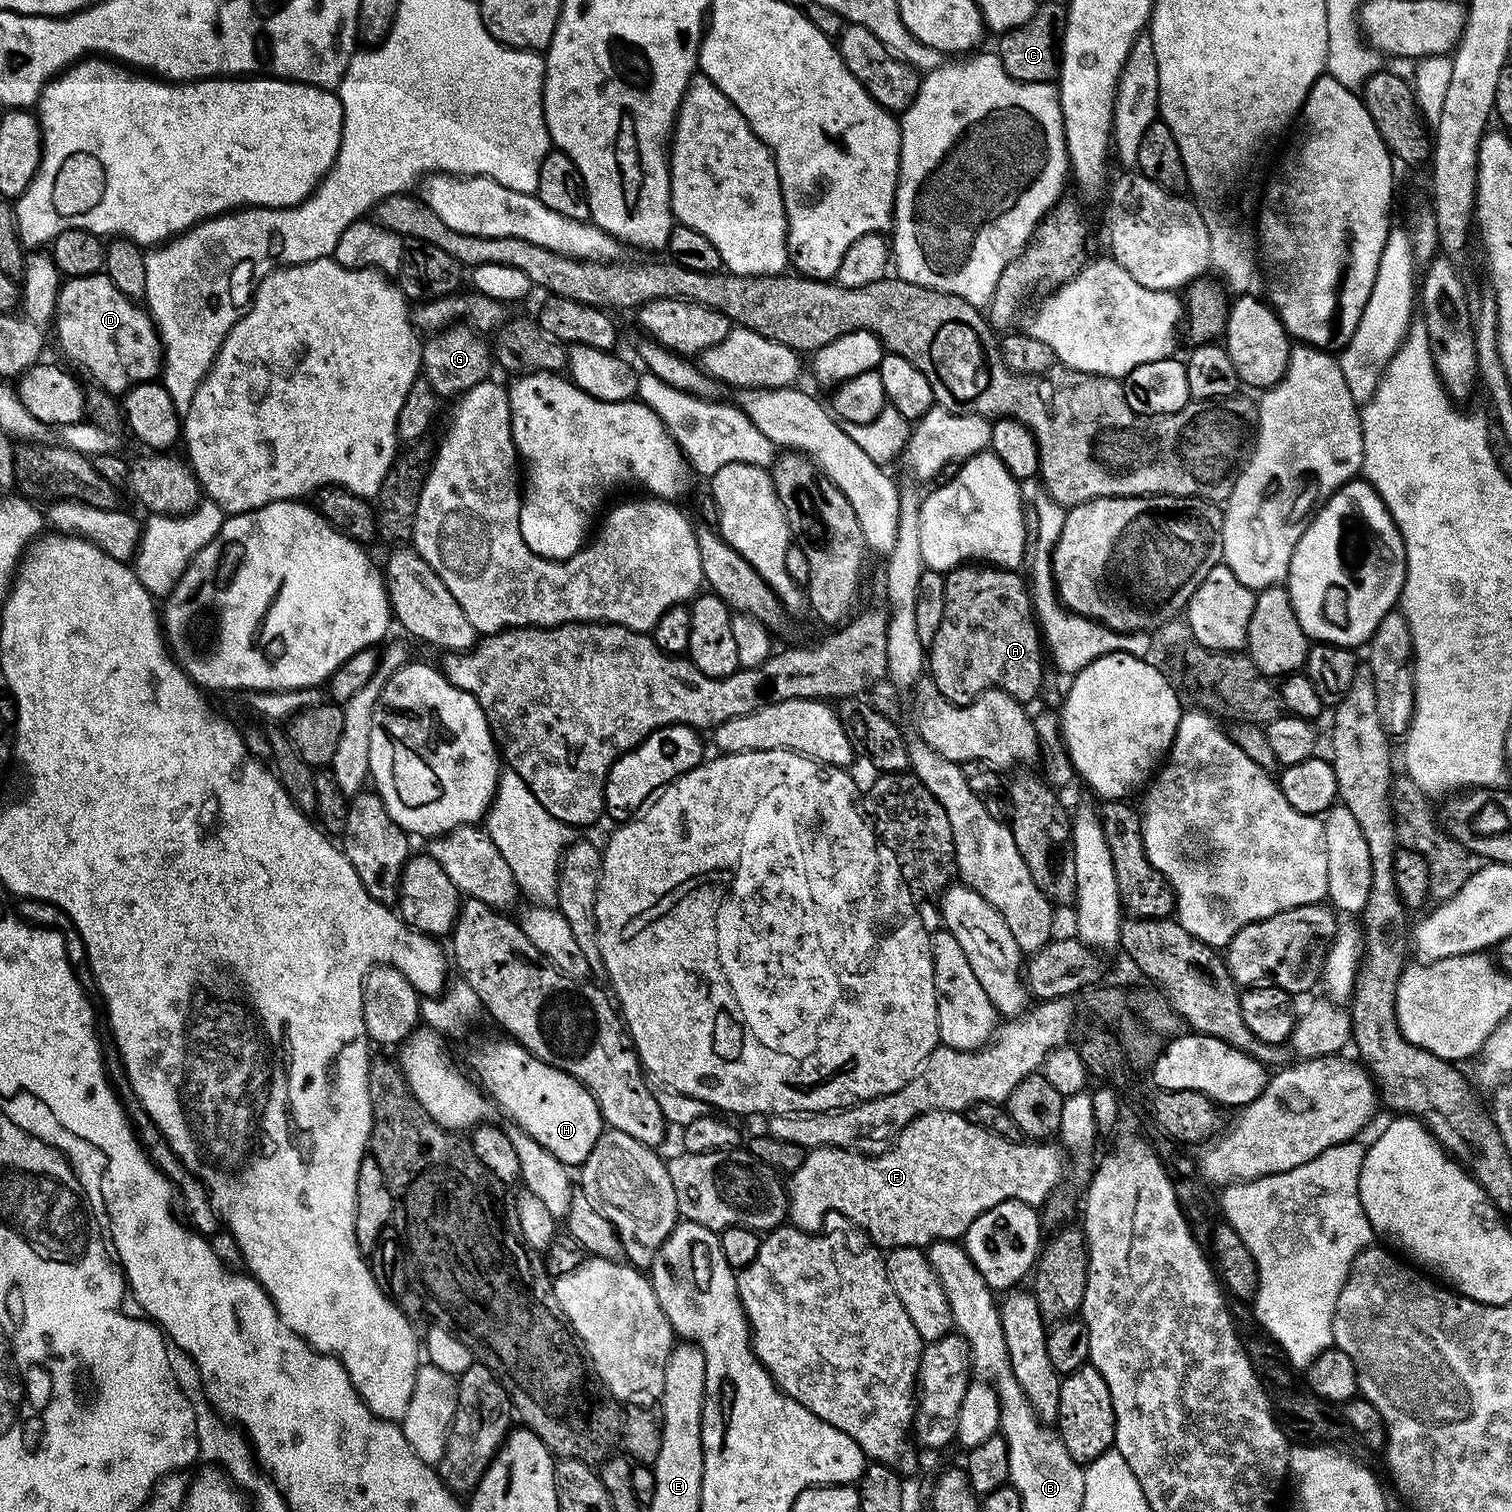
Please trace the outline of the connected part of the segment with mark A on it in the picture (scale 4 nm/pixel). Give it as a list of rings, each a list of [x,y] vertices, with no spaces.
[[[961,566],[952,569],[944,576],[944,585],[946,586],[946,610],[942,614],[942,626],[938,626],[938,634],[934,634],[934,642],[926,652],[926,668],[930,673],[933,682],[938,686],[938,690],[951,700],[953,704],[968,704],[976,696],[990,688],[997,688],[998,691],[1004,691],[1013,696],[1014,699],[1027,702],[1032,700],[1040,692],[1040,687],[1044,684],[1044,660],[1046,664],[1046,652],[1042,647],[1041,629],[1038,627],[1037,617],[1032,617],[1032,600],[1028,597],[1028,588],[1024,585],[1024,580],[1020,577],[1021,573],[1016,570],[998,568],[995,566]]]

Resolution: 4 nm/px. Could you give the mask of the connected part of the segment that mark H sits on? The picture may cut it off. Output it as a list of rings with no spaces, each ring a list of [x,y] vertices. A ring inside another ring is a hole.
[[[508,1038],[500,1039],[504,1040],[480,1044],[469,1054],[468,1060],[476,1071],[475,1079],[497,1109],[530,1134],[534,1142],[546,1146],[554,1158],[569,1166],[583,1164],[606,1128],[598,1102],[570,1074],[534,1058],[521,1044]]]

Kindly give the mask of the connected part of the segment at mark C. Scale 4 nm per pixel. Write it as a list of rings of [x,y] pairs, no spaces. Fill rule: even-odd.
[[[1037,3],[1030,22],[999,37],[998,55],[1006,74],[1023,84],[1047,84],[1060,74],[1060,48],[1064,45],[1064,31],[1068,21],[1068,10],[1063,3]]]

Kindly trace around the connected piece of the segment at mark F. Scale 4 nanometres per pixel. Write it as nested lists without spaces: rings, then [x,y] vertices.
[[[927,1112],[911,1120],[891,1147],[879,1154],[865,1154],[850,1148],[812,1148],[802,1166],[791,1173],[787,1185],[790,1201],[787,1219],[804,1232],[819,1233],[820,1219],[827,1212],[837,1212],[853,1220],[856,1223],[853,1225],[881,1250],[927,1246],[938,1240],[959,1241],[983,1212],[1002,1202],[1017,1200],[1033,1206],[1048,1203],[1064,1176],[1065,1153],[1053,1144],[1008,1139],[973,1124],[959,1112]]]

